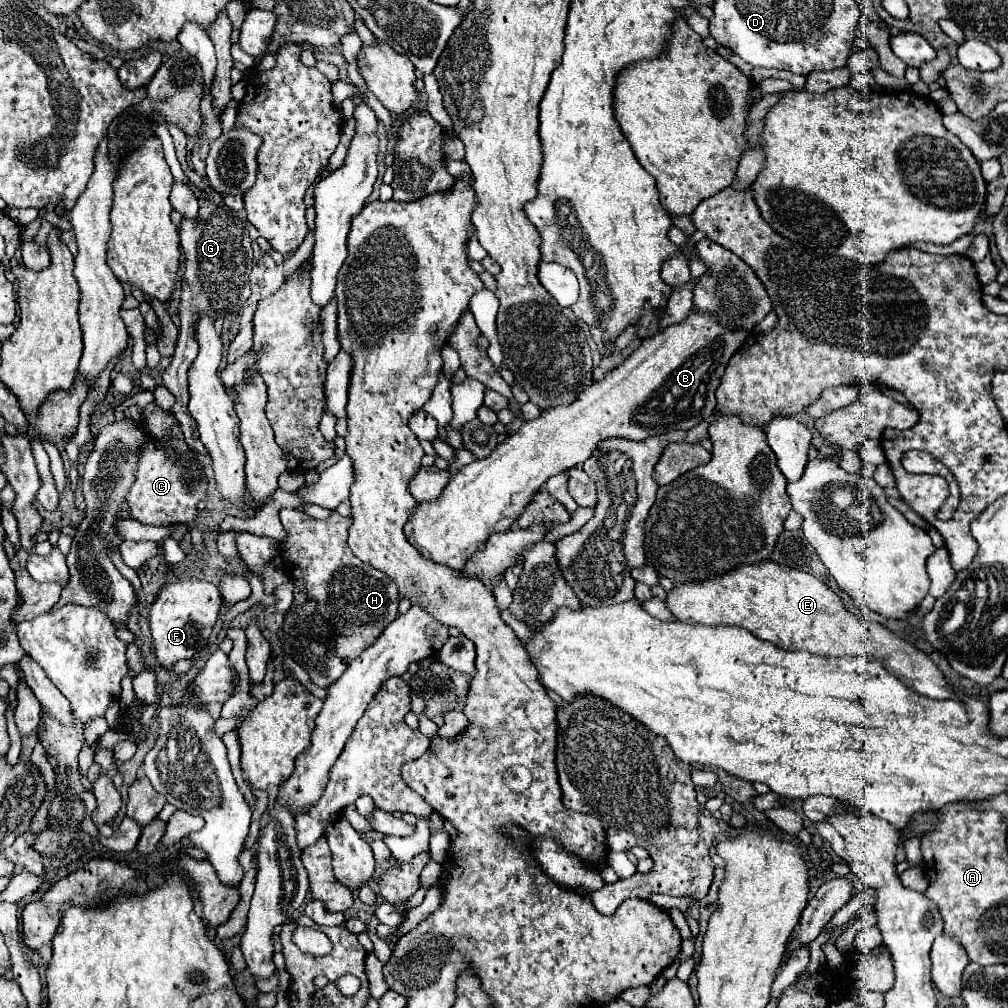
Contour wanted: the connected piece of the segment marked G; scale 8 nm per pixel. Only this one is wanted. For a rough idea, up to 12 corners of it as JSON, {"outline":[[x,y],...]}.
{"outline":[[200,200],[182,220],[180,334],[162,384],[200,456],[186,372],[196,322],[252,302],[254,242],[226,206]]}

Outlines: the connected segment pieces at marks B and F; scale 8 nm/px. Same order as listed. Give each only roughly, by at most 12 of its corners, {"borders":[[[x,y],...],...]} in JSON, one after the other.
{"borders":[[[692,310],[404,526],[464,570],[602,440],[690,430],[744,330]],[[186,578],[150,610],[160,666],[194,658],[220,614],[220,590]]]}

